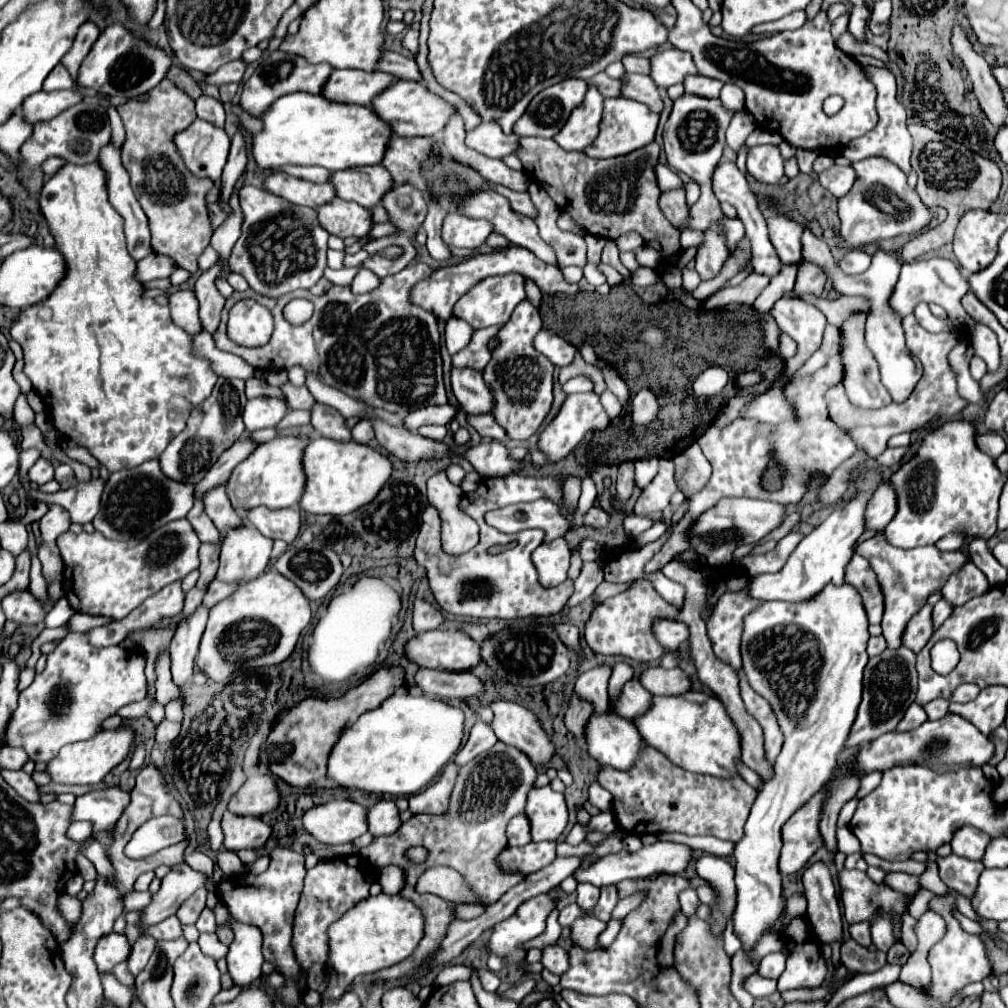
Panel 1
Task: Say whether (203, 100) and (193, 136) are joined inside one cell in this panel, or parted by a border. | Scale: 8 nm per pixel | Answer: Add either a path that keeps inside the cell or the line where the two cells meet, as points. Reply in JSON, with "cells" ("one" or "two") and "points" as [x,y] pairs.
{"cells":"two","points":[[197,118],[204,119],[204,121],[209,121],[210,123],[217,125],[218,127],[224,128]]}

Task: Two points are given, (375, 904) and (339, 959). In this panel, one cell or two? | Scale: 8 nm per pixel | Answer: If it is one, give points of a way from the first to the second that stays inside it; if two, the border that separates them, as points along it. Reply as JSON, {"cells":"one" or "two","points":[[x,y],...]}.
{"cells":"one","points":[[360,933]]}

